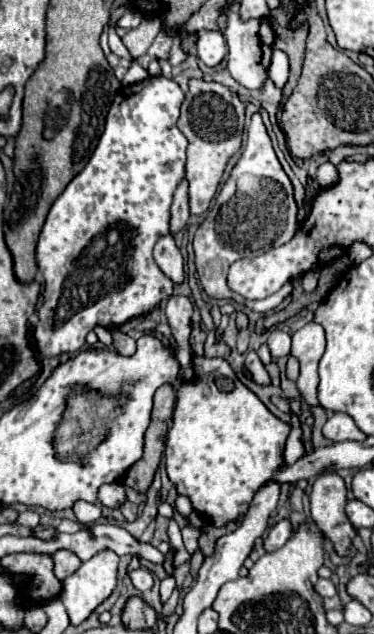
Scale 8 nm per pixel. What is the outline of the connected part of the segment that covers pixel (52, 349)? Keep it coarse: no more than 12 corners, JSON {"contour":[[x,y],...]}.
{"contour":[[120,89],[38,239],[40,357],[174,291],[184,91]]}

